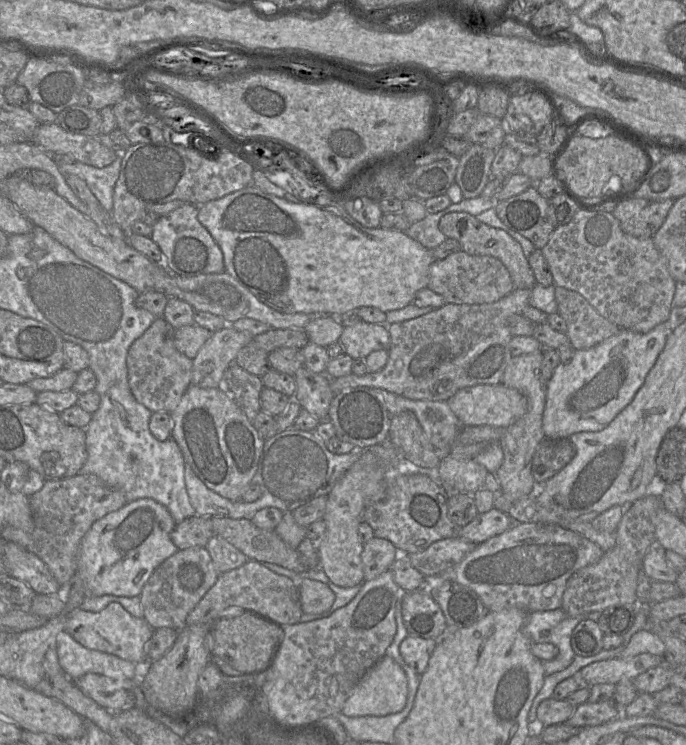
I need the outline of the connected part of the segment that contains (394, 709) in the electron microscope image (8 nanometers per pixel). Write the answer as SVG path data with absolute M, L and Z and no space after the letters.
M386 654L360 679L345 701L341 714L348 717L387 716L399 712L406 705L408 681L401 666Z

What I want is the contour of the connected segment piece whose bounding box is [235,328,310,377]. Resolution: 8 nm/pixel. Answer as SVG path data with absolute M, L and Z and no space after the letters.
M303 328L270 329L256 335L237 354L235 363L249 373L262 377L270 370L269 354L278 348L302 349L310 342Z

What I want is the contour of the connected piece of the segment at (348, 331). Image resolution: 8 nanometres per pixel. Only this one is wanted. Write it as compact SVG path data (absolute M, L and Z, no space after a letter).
M362 320L344 327L338 343L352 359L366 359L376 350L388 350L390 333L386 324L372 324Z

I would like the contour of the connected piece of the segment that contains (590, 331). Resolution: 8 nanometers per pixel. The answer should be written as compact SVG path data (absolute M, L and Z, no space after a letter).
M555 287L558 314L567 325L566 335L574 350L592 348L621 330L616 324L601 316L578 292Z

